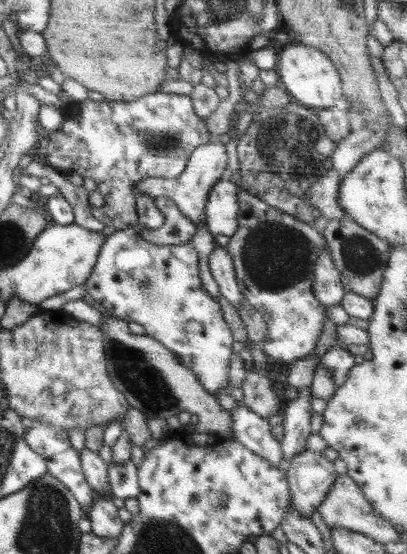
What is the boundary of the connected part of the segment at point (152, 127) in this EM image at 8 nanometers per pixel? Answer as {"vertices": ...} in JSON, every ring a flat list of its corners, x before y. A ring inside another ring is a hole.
{"vertices":[[155,92,141,96,131,101,93,101,87,98,83,102,67,100,60,111,64,119,59,130,49,132,36,125,37,140,35,140,34,159,68,174,76,172,83,178,93,178,98,190,104,198,101,214,93,214,95,220,101,221,106,227,123,231,132,228,134,192,132,189,138,181,149,177,172,179,178,177,185,168,191,153,199,145,207,144,213,139,207,129,206,120,199,118,193,110,192,99,189,95]]}

